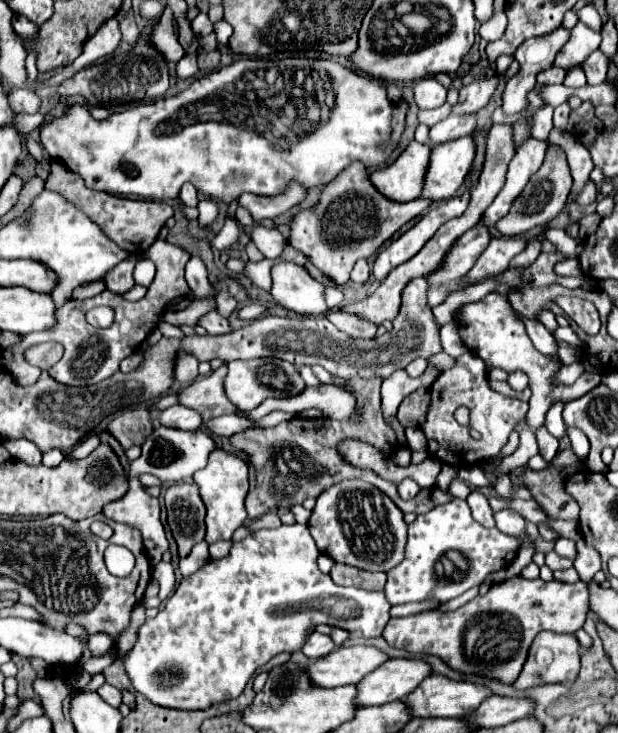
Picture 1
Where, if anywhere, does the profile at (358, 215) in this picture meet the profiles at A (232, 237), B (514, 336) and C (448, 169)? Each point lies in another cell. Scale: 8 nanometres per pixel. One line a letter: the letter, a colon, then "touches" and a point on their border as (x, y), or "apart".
A: apart
B: apart
C: touches (426, 199)

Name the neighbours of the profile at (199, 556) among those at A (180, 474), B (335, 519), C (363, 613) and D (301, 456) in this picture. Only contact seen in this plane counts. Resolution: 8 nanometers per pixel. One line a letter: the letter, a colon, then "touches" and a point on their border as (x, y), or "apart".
A: apart
B: apart
C: touches (196, 570)
D: apart

